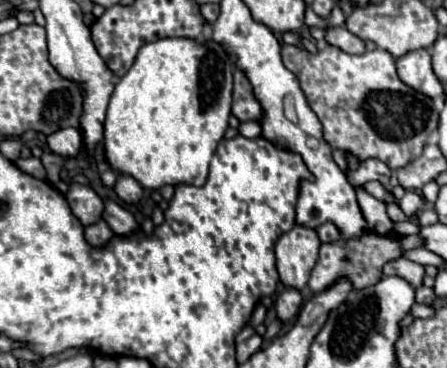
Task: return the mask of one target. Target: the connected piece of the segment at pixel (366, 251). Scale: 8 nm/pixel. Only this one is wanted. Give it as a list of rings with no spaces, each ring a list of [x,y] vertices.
[[[367,233],[363,235],[363,239],[355,239],[351,241],[347,247],[343,241],[337,241],[337,243],[325,243],[321,245],[319,249],[319,259],[311,271],[311,277],[309,277],[309,289],[313,293],[321,293],[323,289],[327,289],[337,277],[351,277],[353,285],[357,289],[363,289],[363,287],[369,287],[373,283],[377,283],[379,275],[381,275],[381,267],[383,263],[387,261],[393,261],[397,257],[401,257],[401,253],[405,249],[411,249],[411,247],[421,247],[421,239],[417,235],[407,235],[407,237],[381,237],[377,233]]]

